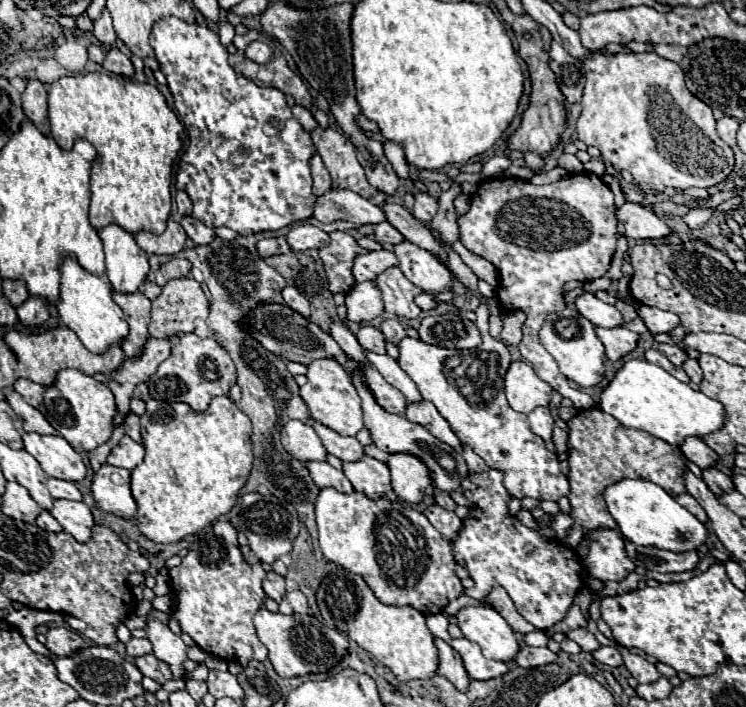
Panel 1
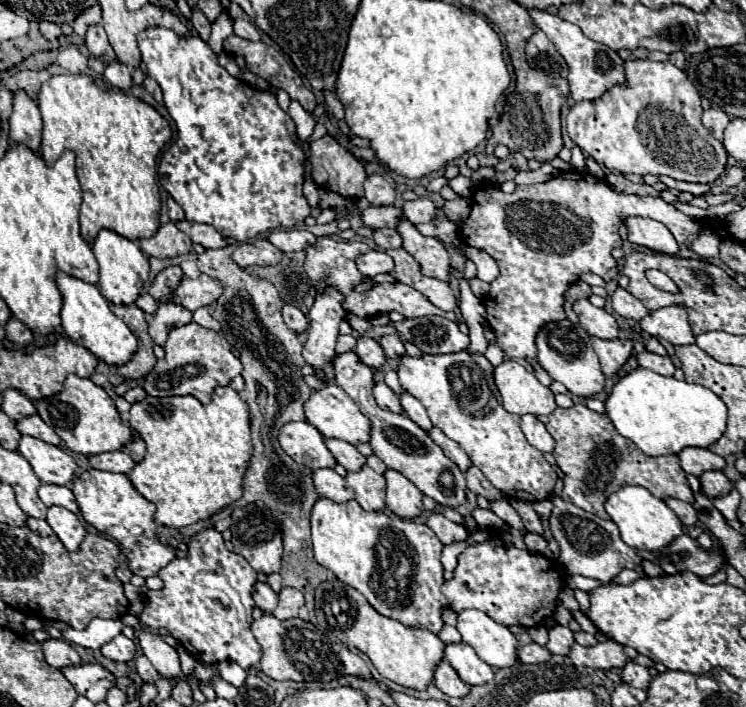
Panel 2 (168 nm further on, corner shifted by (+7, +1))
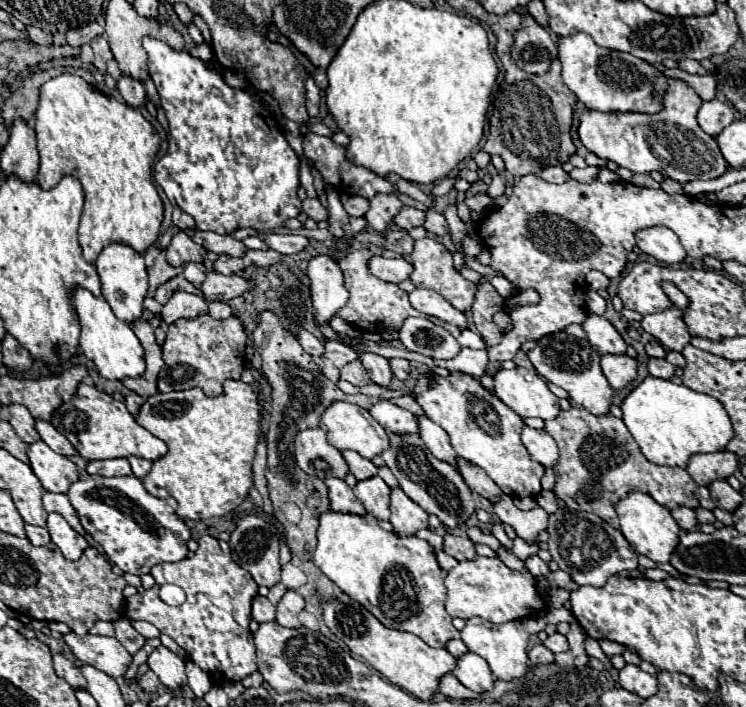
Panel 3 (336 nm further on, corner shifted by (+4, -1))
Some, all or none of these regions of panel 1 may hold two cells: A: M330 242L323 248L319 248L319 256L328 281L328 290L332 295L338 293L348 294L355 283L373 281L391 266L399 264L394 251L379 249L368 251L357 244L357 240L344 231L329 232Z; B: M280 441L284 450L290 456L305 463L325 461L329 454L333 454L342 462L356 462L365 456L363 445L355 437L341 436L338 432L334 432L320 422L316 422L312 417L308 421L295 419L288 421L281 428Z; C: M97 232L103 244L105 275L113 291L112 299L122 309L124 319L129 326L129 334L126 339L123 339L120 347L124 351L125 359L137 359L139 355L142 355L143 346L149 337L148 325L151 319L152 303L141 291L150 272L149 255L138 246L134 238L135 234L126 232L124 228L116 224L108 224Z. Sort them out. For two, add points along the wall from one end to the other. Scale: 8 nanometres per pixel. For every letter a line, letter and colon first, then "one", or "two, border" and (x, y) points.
A: two, border (368, 252), (359, 255), (352, 263), (351, 272), (355, 282)
B: two, border (307, 421), (318, 436), (323, 447), (329, 453)
C: two, border (140, 291), (132, 293), (113, 292)

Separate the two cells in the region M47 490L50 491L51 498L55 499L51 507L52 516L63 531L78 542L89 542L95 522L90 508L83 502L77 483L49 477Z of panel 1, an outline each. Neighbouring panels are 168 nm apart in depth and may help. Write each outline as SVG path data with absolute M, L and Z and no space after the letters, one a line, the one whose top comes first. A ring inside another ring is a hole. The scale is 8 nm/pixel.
M49 477L47 490L50 491L51 498L54 499L83 501L82 493L80 493L77 483L74 482L67 482L67 480L58 480L58 478Z
M55 499L51 513L62 526L63 531L73 536L76 541L86 543L91 540L95 522L85 502Z

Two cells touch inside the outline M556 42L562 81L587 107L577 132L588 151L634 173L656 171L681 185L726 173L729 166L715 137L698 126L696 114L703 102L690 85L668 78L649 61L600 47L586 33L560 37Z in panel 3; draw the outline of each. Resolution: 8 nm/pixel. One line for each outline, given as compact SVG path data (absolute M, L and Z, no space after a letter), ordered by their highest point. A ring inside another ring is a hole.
M586 33L560 37L556 42L562 81L587 110L653 114L664 107L669 78L655 64L630 53L600 47Z
M669 78L664 107L658 113L600 112L586 110L579 118L579 140L603 161L613 161L634 173L661 173L684 185L689 181L708 181L726 173L728 164L715 137L707 135L696 120L702 99L681 79Z

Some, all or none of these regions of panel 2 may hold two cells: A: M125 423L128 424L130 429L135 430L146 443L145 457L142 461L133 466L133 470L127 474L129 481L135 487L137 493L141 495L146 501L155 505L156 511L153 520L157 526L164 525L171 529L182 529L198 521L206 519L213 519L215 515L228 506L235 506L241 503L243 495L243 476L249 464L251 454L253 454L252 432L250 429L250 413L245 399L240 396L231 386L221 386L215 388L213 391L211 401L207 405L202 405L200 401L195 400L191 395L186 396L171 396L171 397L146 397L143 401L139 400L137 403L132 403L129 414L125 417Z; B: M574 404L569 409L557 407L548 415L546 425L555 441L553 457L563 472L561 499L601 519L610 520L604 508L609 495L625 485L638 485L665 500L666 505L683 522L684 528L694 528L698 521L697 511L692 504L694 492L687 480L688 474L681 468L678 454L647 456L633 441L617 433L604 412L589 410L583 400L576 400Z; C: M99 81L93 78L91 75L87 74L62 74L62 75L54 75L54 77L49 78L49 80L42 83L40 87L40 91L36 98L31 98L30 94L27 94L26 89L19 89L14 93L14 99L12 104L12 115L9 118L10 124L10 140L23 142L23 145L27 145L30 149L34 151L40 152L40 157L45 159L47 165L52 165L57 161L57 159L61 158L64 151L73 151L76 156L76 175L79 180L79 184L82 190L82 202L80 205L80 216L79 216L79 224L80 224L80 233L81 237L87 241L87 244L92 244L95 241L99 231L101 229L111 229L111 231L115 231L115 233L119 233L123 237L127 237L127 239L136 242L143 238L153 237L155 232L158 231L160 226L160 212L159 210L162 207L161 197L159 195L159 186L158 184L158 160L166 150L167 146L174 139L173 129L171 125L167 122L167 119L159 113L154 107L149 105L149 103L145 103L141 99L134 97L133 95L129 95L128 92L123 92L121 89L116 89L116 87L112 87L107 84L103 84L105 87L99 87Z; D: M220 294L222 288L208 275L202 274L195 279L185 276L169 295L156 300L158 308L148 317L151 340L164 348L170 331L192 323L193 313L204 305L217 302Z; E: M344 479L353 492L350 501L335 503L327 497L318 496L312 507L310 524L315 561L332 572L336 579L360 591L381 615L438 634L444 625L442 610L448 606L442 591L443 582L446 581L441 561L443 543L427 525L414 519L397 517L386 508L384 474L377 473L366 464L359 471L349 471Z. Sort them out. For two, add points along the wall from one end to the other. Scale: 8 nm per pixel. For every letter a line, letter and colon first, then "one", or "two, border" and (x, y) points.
A: one
B: two, border (664, 499), (672, 496), (691, 503)
C: two, border (35, 99), (41, 117), (40, 151)
D: two, border (158, 306), (170, 302), (178, 304), (192, 313)
E: two, border (353, 496), (366, 510), (386, 509)

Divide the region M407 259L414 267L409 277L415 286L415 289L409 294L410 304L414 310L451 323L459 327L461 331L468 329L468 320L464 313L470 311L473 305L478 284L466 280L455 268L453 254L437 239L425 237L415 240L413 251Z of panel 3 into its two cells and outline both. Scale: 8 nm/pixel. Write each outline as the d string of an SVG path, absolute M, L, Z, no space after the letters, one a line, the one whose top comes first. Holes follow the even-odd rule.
M425 237L424 239L415 240L413 251L407 259L414 267L409 279L415 288L436 291L455 310L462 313L470 311L477 293L478 284L472 283L472 281L466 280L462 276L454 266L453 254L444 245L439 243L437 239Z
M415 288L409 294L410 304L415 311L432 317L436 317L443 322L451 323L459 327L461 331L469 328L467 317L464 313L455 310L442 298L442 295L430 289Z

